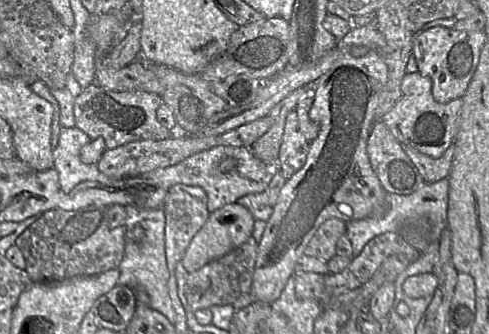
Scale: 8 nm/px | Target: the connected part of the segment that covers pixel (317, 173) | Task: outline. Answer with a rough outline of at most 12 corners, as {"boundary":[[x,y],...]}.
{"boundary":[[365,46],[309,84],[318,133],[258,242],[256,302],[271,304],[326,220],[381,216],[367,141],[389,74]]}

